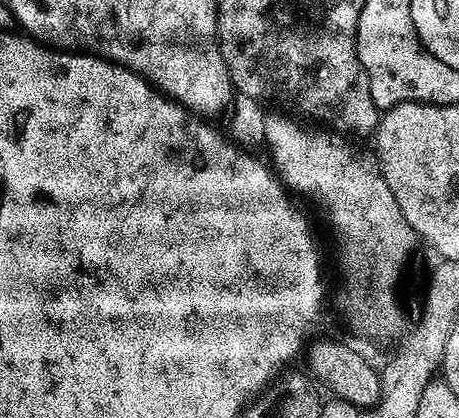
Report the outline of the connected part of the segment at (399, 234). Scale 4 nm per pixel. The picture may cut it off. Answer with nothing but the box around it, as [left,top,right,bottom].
[263,115,418,343]

